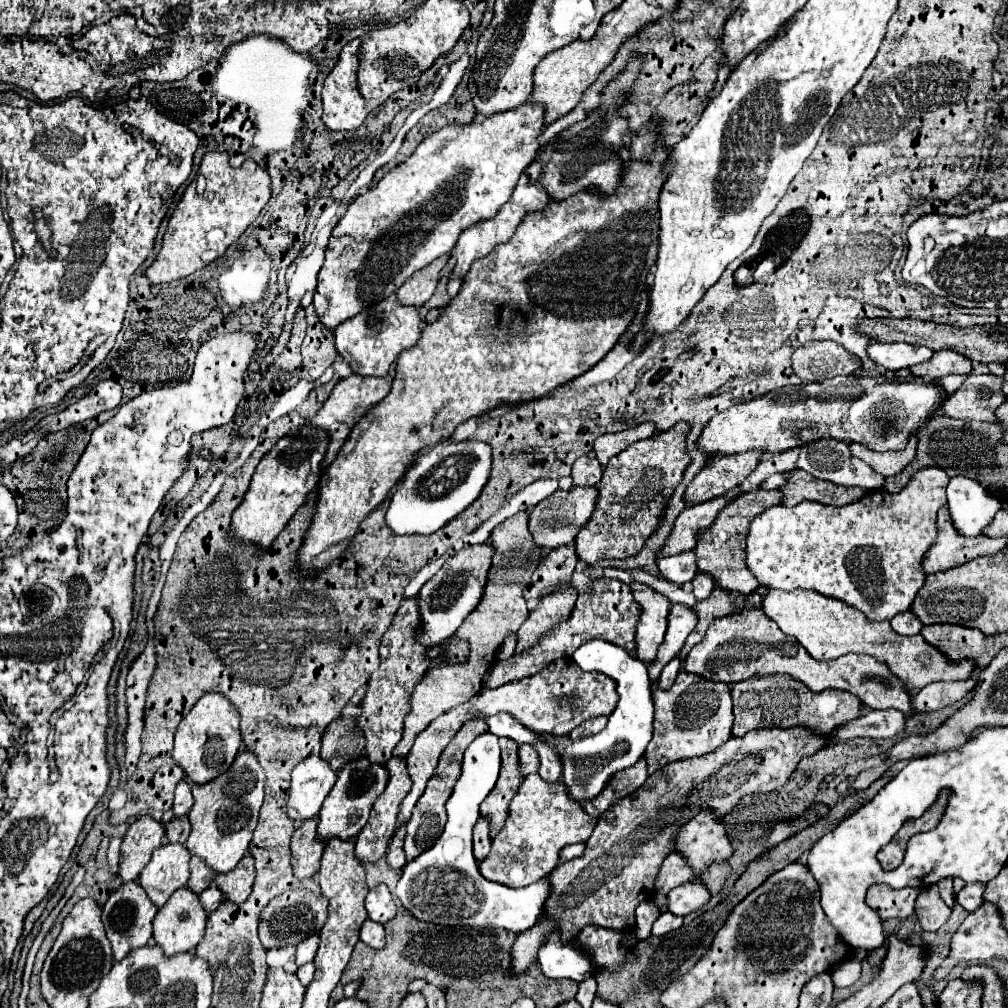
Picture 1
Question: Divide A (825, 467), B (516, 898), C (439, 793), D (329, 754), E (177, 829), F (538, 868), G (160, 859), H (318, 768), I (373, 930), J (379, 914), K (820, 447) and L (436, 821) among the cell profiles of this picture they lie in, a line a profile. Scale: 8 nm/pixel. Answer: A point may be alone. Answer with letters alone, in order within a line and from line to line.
A K
B
C L
D
E
F
G
H
I
J

